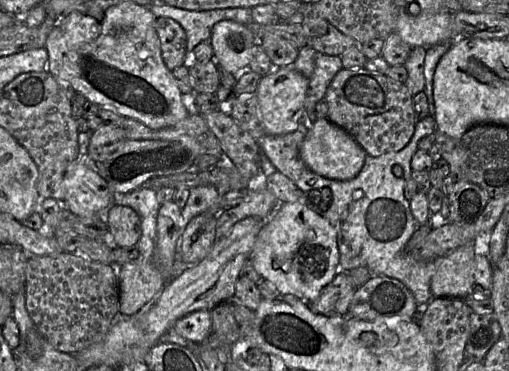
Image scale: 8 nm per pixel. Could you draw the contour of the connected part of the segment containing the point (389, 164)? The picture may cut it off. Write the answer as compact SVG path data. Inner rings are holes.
M428 115L418 120L409 143L400 151L388 152L378 157L367 155L359 174L347 181L316 177L308 182L310 190L328 187L332 201L321 217L336 230L339 249L339 271L350 271L358 267L367 268L375 276L386 276L402 282L413 294L418 314L433 298L430 290L431 278L435 273L435 261L414 259L406 252L406 245L415 230L416 221L411 213L410 202L404 197L405 183L411 179L410 161L423 137L434 134L436 122Z

